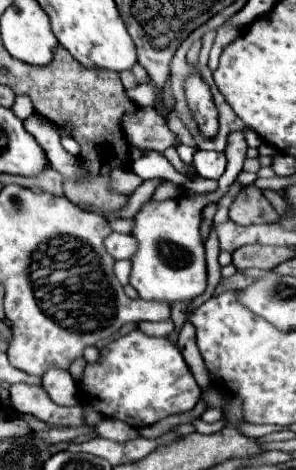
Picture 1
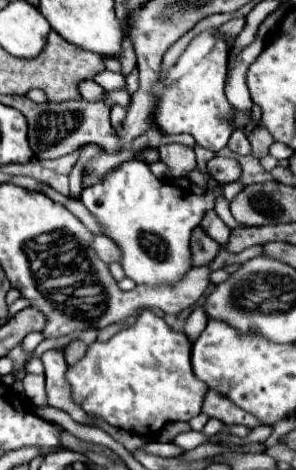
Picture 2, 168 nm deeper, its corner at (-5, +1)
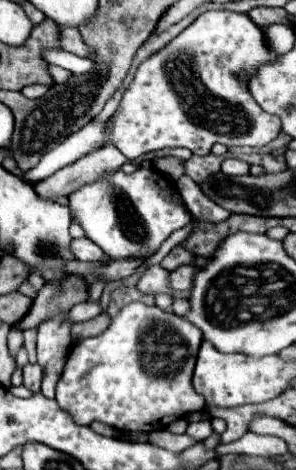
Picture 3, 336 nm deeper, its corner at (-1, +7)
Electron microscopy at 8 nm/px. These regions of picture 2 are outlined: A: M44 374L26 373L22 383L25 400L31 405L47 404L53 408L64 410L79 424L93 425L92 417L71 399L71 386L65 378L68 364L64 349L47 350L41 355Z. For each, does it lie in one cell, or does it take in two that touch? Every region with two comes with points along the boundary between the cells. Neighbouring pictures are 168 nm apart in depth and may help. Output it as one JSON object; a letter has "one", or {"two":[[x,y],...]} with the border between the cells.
{"A":{"two":[[44,374],[45,389],[46,403]]}}

